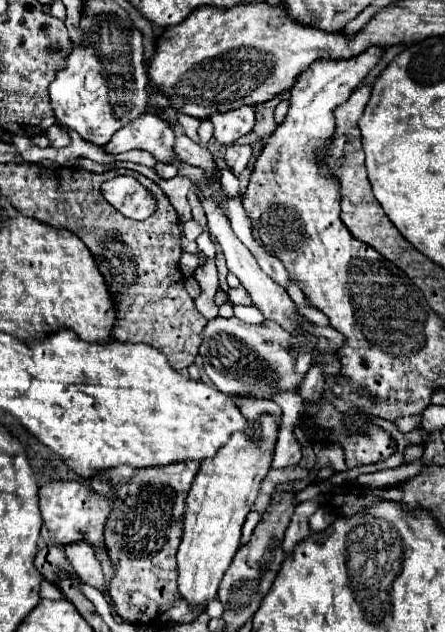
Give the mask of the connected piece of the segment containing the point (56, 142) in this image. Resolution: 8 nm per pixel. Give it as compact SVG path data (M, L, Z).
M50 127L47 130L47 136L51 141L50 146L54 148L63 148L65 145L69 145L71 142L70 136L65 131L61 131L59 127Z

